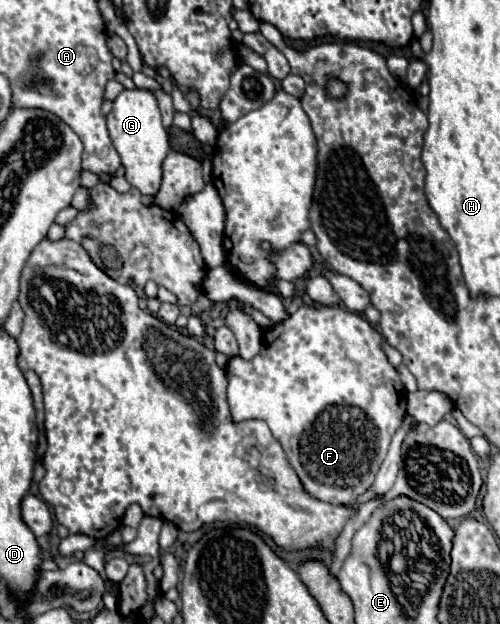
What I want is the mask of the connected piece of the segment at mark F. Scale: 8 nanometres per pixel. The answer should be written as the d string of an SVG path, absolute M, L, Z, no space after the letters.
M302 306L262 336L262 350L252 360L234 356L226 368L228 404L236 422L260 418L286 450L304 488L318 500L350 504L366 492L384 460L390 440L406 414L404 386L380 348L382 336L366 318L338 306Z

